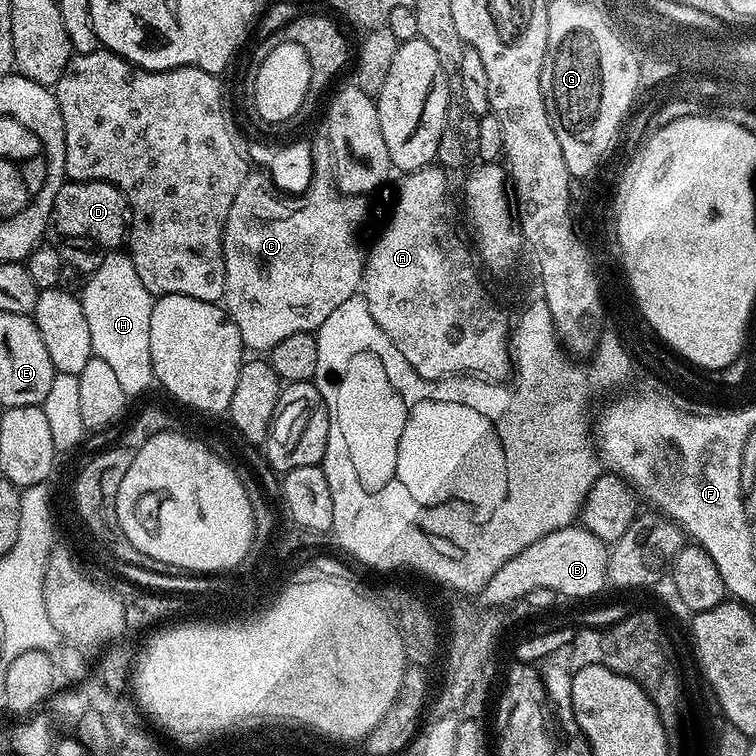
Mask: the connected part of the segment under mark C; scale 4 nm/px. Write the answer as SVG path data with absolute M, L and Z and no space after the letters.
M320 134L320 137L314 140L312 154L312 181L308 188L299 194L289 194L277 189L267 171L249 171L247 178L242 182L242 186L234 198L234 206L230 206L230 214L224 223L224 298L222 304L229 318L234 322L234 326L238 326L238 334L242 338L245 349L252 351L253 348L256 351L253 353L256 354L267 353L274 346L278 346L278 342L282 342L282 338L290 338L290 334L298 334L299 332L315 333L322 326L322 322L326 322L326 318L330 318L330 314L334 314L334 310L338 310L338 306L342 306L342 302L346 302L346 298L357 295L361 291L364 282L366 256L362 248L360 252L360 244L356 241L358 232L352 229L353 201L343 195L336 186L336 163L332 157L332 144L328 141L327 135Z

